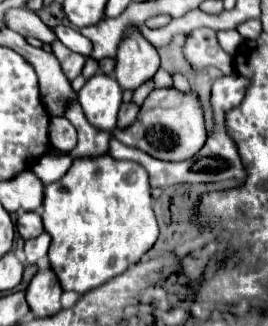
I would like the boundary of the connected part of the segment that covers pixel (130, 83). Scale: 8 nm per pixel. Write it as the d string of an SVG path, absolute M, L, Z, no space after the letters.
M132 24L124 34L118 54L114 76L122 90L134 90L156 74L160 66L158 50L142 36L140 28Z

